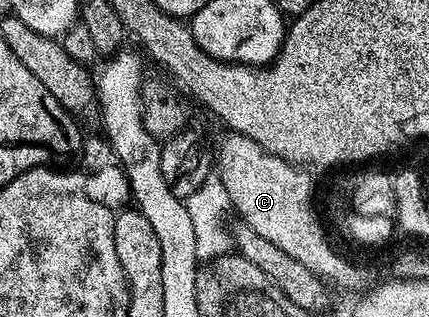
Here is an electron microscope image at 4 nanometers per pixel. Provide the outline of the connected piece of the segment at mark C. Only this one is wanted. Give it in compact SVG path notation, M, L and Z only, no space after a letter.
M231 131L225 132L223 135L225 137L220 141L220 150L215 150L214 153L214 165L222 183L225 184L231 208L235 215L237 213L240 216L239 220L243 224L249 225L254 231L258 231L258 235L262 235L262 239L274 243L274 247L286 251L286 255L290 255L290 259L298 259L298 263L302 263L302 267L310 267L310 271L314 271L317 277L325 282L333 281L340 289L359 290L363 283L363 275L353 272L353 269L348 268L343 261L332 256L332 253L325 249L324 241L321 240L320 229L317 228L311 211L314 194L312 194L312 181L307 177L309 174L299 165L291 165L288 161L278 159L278 155L270 155L270 151L258 147L258 143L254 143L254 139L246 139L246 135Z

